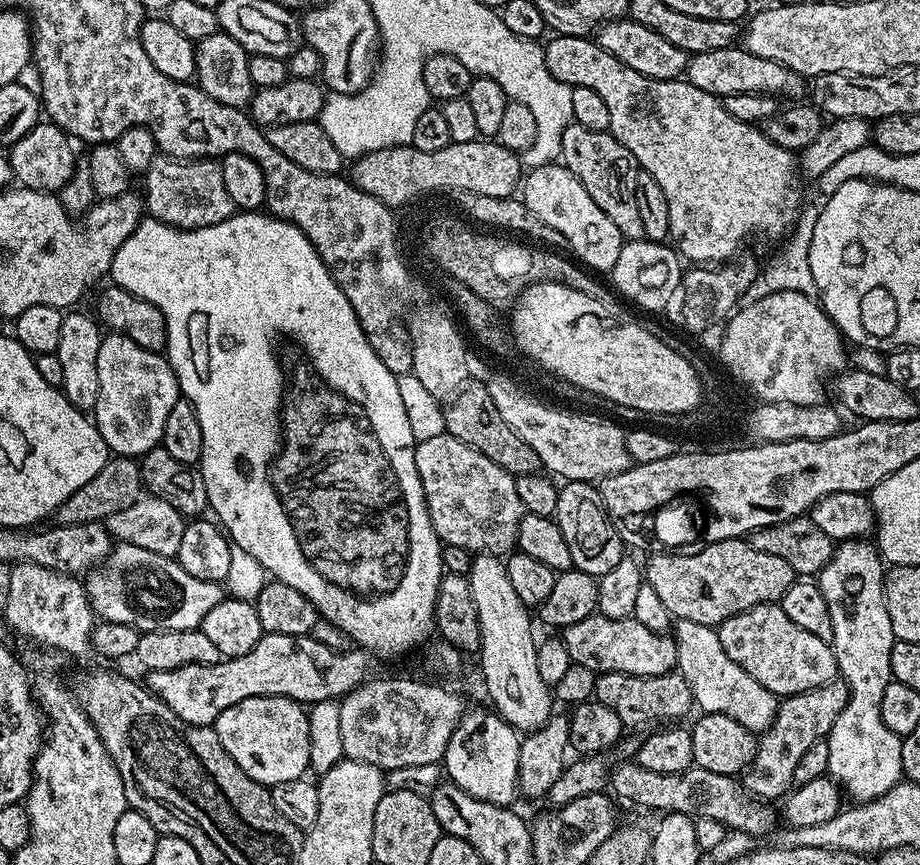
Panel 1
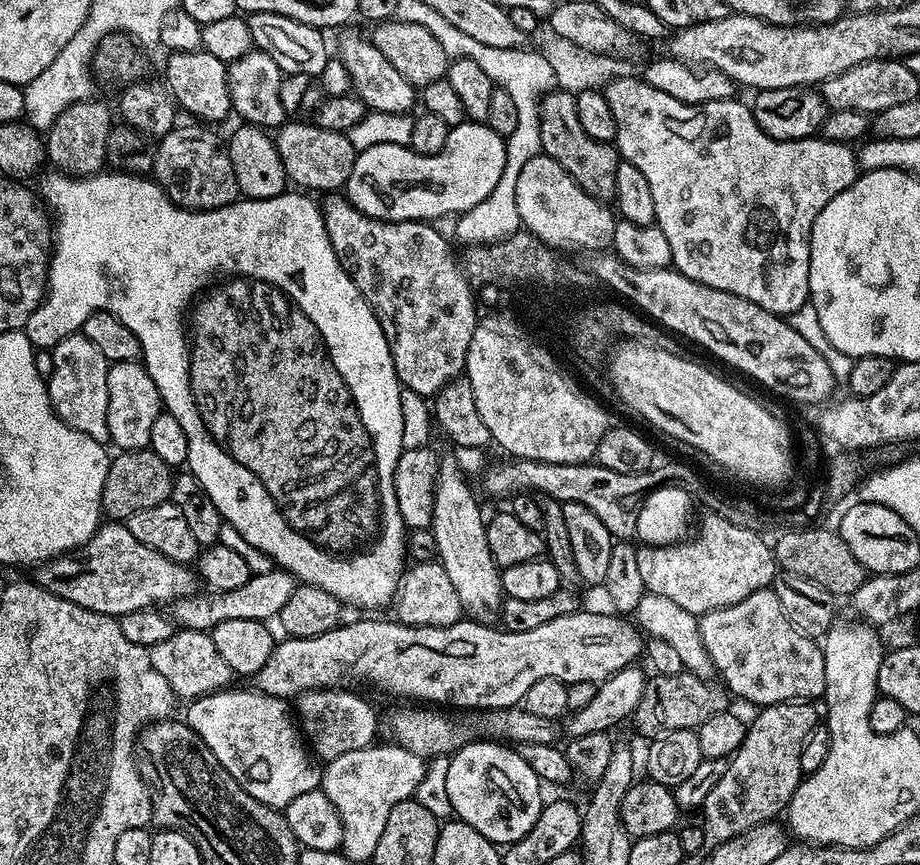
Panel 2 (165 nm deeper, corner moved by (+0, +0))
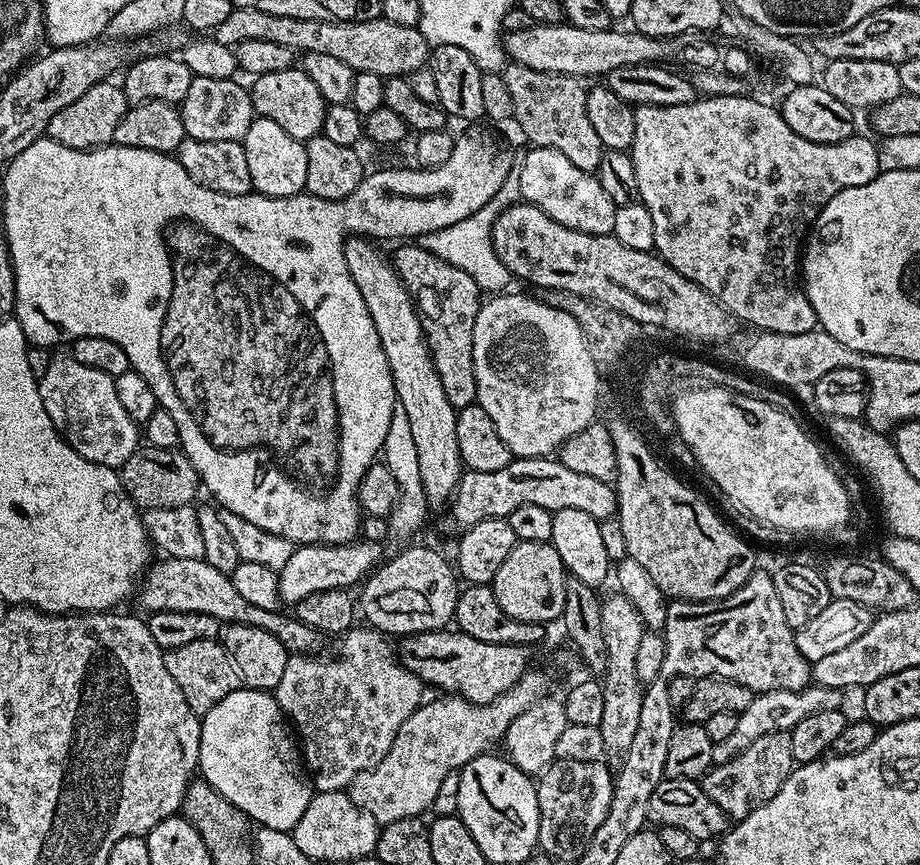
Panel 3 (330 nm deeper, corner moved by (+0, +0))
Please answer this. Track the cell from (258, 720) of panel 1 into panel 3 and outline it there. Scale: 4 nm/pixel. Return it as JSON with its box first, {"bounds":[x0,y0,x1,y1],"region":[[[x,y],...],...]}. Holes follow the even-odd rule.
{"bounds":[199,688,314,833],"region":[[[235,688],[218,706],[203,713],[200,722],[199,775],[222,794],[240,812],[259,827],[291,833],[292,827],[310,806],[314,789],[306,775],[301,749],[294,739],[293,729],[278,706],[272,692],[259,692],[256,688]]]}

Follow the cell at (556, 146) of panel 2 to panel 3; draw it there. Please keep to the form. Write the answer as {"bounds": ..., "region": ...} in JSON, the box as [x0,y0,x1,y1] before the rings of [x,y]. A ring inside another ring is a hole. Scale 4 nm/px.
{"bounds":[502,63,606,173],"region":[[[509,63],[502,75],[514,98],[514,124],[524,131],[529,140],[527,143],[537,148],[558,150],[558,154],[566,154],[578,170],[595,173],[606,149],[586,114],[588,88],[580,85],[583,83],[577,77],[530,70],[530,66],[521,64]]]}

